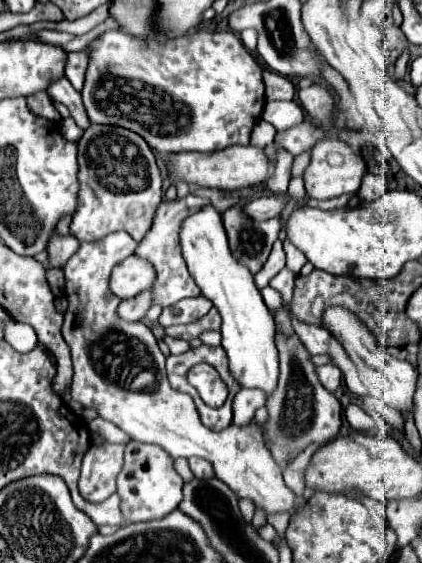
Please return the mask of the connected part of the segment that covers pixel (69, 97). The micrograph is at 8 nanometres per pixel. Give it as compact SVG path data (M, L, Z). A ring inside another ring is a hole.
M60 78L58 82L50 84L48 96L66 106L70 110L70 116L82 130L86 130L91 125L88 116L86 116L86 110L84 110L81 93L76 92L66 78Z

